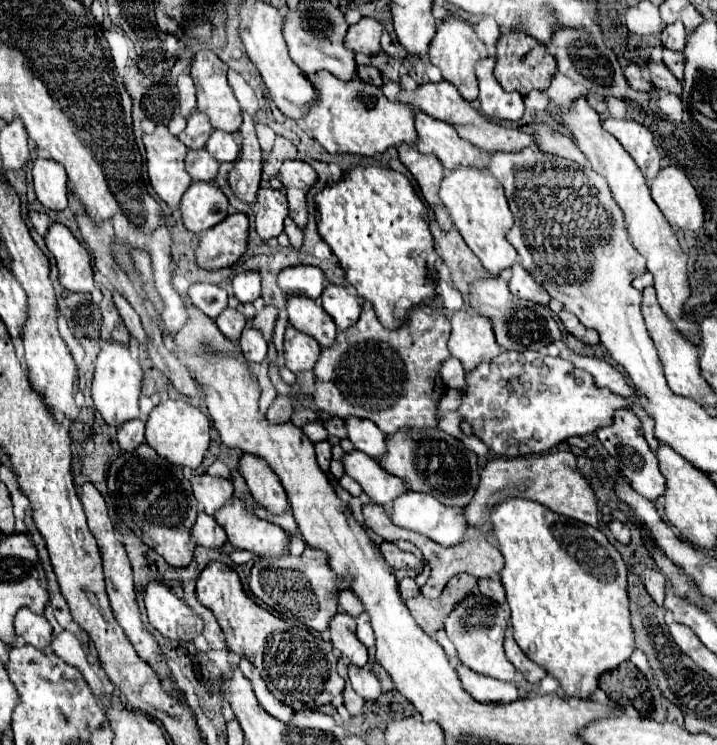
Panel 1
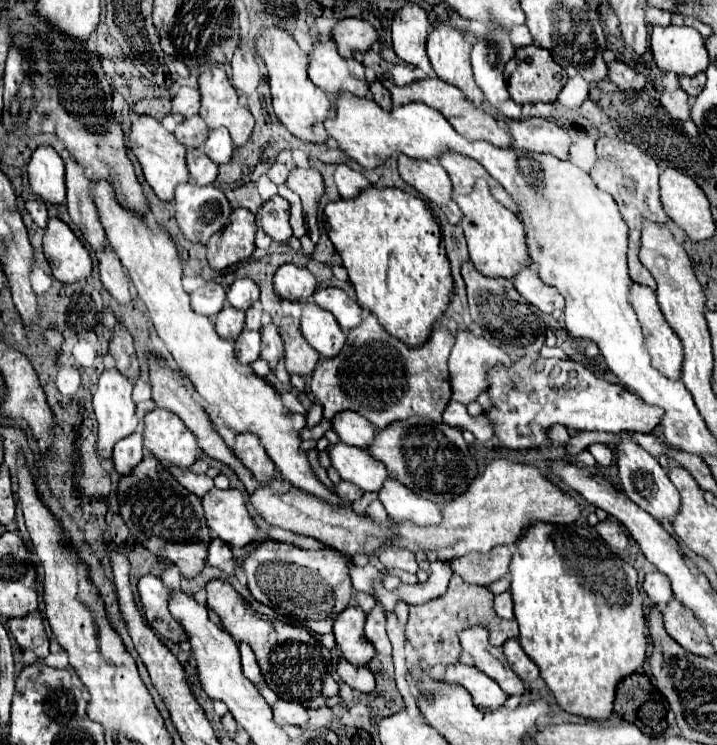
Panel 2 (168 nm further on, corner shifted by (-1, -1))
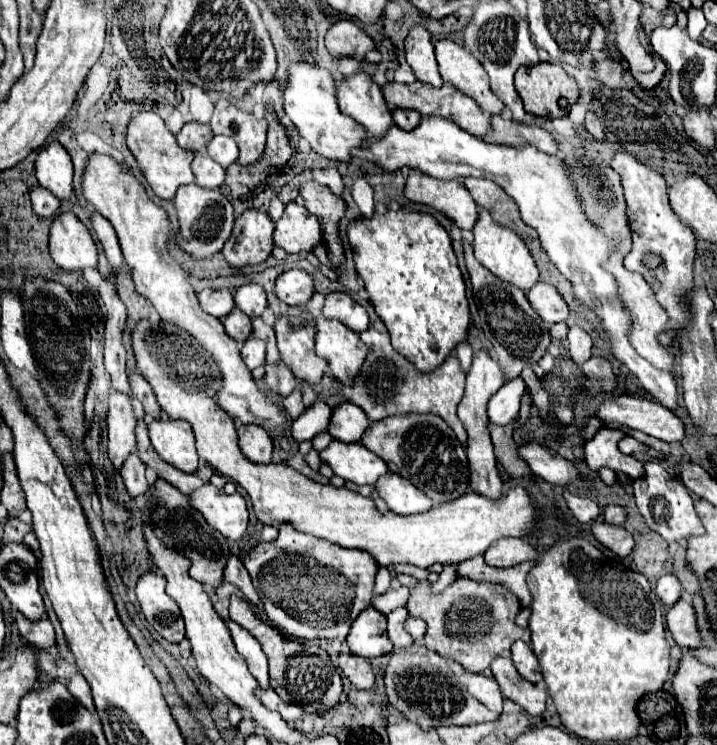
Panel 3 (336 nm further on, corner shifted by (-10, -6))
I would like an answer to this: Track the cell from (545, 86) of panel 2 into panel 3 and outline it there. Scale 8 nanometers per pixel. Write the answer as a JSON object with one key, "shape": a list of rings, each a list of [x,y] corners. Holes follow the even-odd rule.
{"shape":[[[538,63],[534,67],[520,67],[516,71],[516,91],[524,101],[524,109],[538,117],[564,117],[568,107],[578,99],[578,85],[572,75],[564,71],[562,65]]]}

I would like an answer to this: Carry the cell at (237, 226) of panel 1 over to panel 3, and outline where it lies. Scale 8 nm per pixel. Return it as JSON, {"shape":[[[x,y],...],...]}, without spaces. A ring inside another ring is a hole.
{"shape":[[[256,209],[244,211],[234,225],[230,239],[224,243],[222,257],[228,261],[230,267],[244,267],[244,265],[258,265],[262,263],[272,247],[272,219]]]}

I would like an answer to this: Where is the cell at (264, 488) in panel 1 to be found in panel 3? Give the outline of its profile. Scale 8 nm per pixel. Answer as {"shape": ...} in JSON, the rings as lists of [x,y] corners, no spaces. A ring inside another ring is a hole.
{"shape":[[[240,425],[238,427],[238,443],[240,443],[242,453],[250,461],[254,461],[254,463],[266,463],[266,465],[270,463],[274,441],[272,441],[272,437],[262,427]]]}

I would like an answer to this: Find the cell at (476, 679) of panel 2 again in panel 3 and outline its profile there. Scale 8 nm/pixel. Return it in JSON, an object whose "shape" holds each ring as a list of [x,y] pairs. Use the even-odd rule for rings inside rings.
{"shape":[[[410,645],[406,651],[392,651],[384,681],[388,701],[422,729],[496,721],[502,713],[504,697],[494,677],[486,677],[484,673],[468,673],[462,665],[438,657],[424,645]]]}

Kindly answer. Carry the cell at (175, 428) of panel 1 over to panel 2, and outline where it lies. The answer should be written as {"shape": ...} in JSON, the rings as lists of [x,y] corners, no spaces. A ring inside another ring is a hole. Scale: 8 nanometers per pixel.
{"shape":[[[155,408],[145,418],[143,440],[145,448],[161,462],[189,468],[199,454],[197,438],[189,432],[177,414]]]}

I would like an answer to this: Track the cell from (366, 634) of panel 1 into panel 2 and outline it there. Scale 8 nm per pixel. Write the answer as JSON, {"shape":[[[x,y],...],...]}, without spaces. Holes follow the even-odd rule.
{"shape":[[[375,606],[373,612],[367,614],[365,636],[369,642],[373,642],[373,646],[379,654],[391,656],[391,642],[389,642],[387,632],[385,632],[385,610],[383,610],[383,606]]]}

